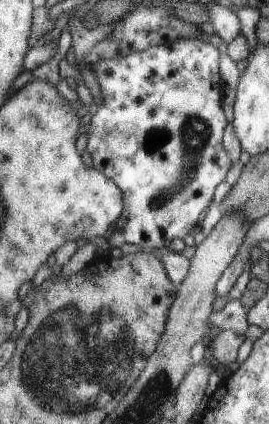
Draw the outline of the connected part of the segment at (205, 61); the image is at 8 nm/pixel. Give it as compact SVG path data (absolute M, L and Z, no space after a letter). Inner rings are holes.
M177 38L177 41L172 41L169 45L151 45L143 51L129 49L125 55L123 55L123 47L119 47L113 57L101 57L99 61L93 63L93 67L90 67L90 69L99 83L103 105L97 109L97 112L91 118L89 129L85 133L87 136L86 150L93 159L94 168L101 170L105 177L116 182L116 185L120 187L120 191L124 194L124 214L120 217L120 221L117 221L117 230L106 238L111 249L119 248L128 243L139 245L143 250L157 249L161 252L161 247L168 249L173 239L183 239L199 223L203 211L207 209L211 199L214 199L213 193L215 193L217 185L227 177L227 171L231 169L231 159L229 159L229 155L223 147L223 129L227 125L227 119L225 119L225 111L223 111L223 105L221 105L225 83L223 83L222 75L219 73L219 51L213 44L205 43L202 39Z

